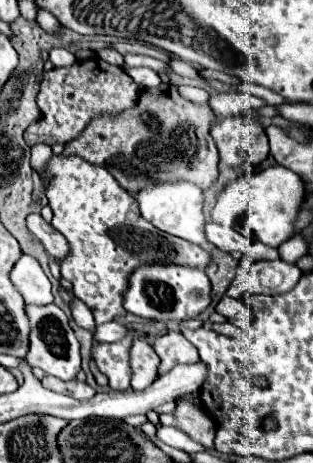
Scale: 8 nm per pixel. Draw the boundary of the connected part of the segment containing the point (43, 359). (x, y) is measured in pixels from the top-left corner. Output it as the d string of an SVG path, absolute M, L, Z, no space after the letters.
M27 305L27 317L31 321L31 347L27 353L27 363L31 367L43 369L47 375L59 377L63 381L75 379L75 375L81 371L81 357L79 357L79 341L69 327L67 315L57 305Z

